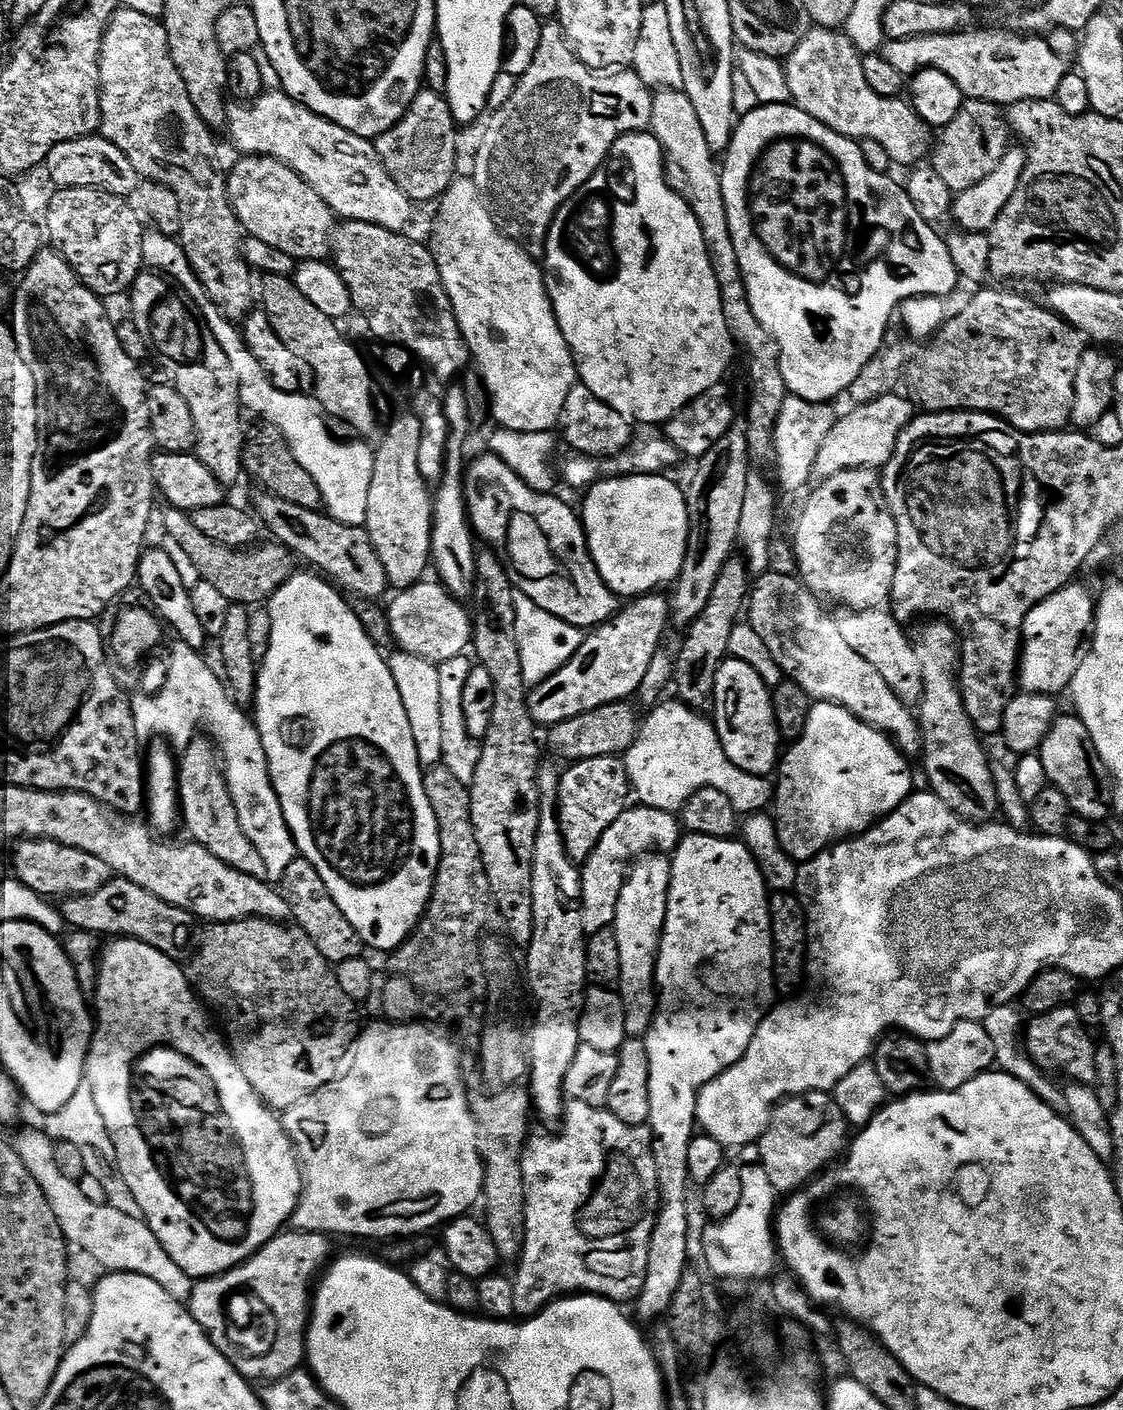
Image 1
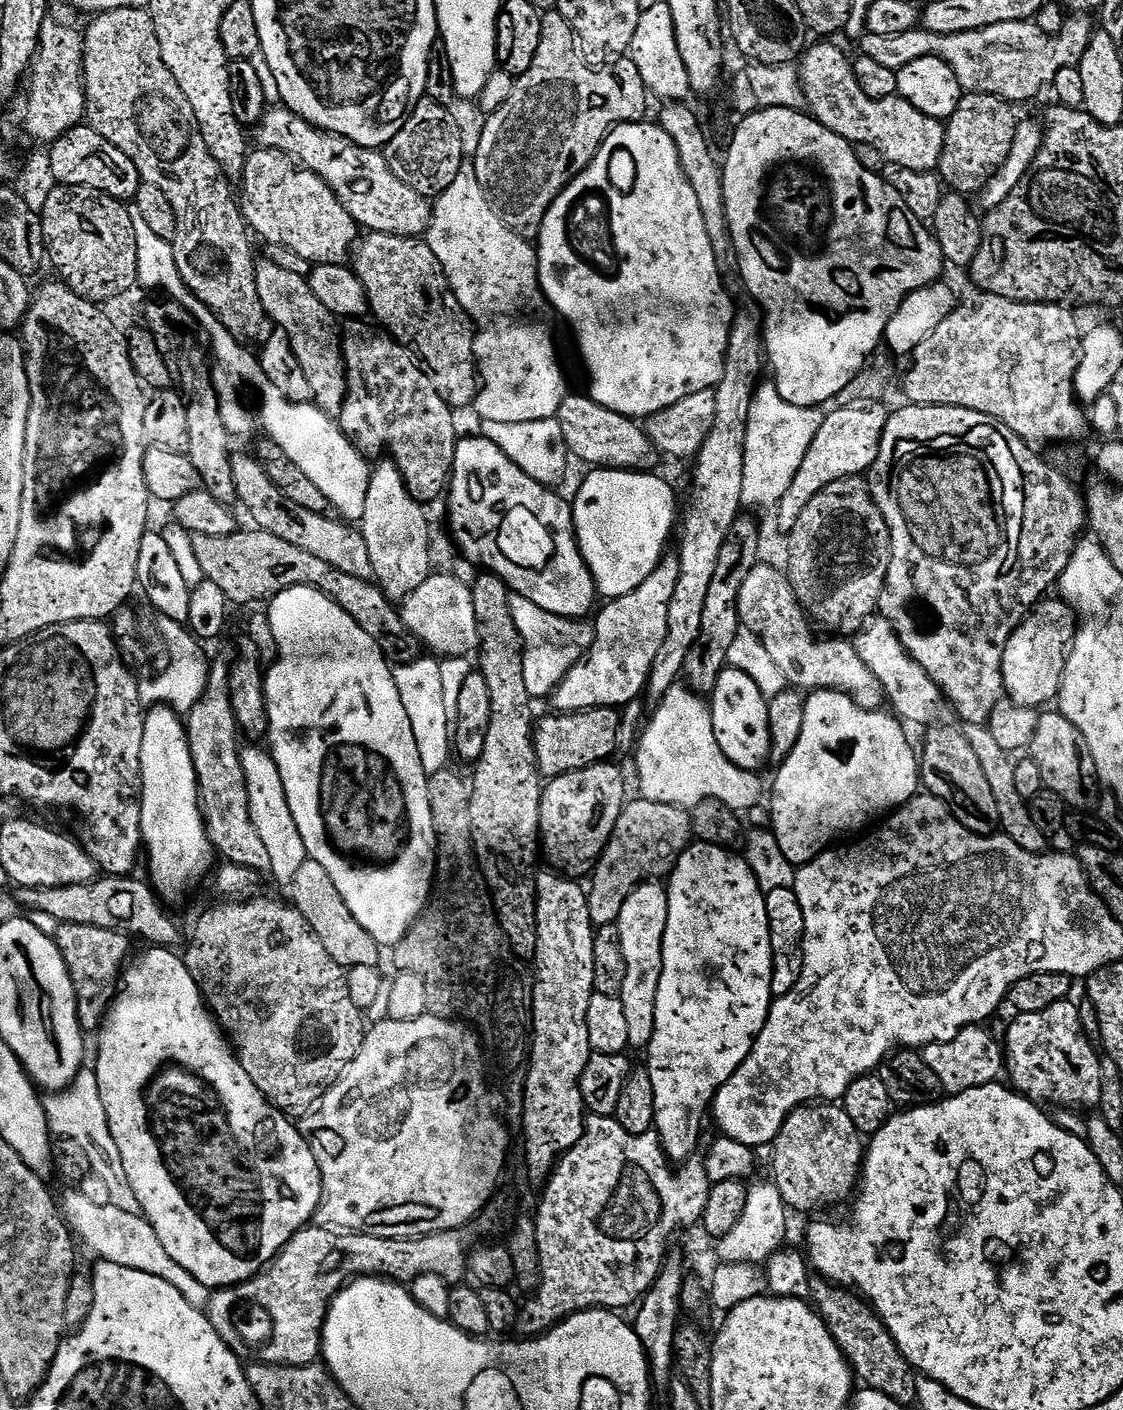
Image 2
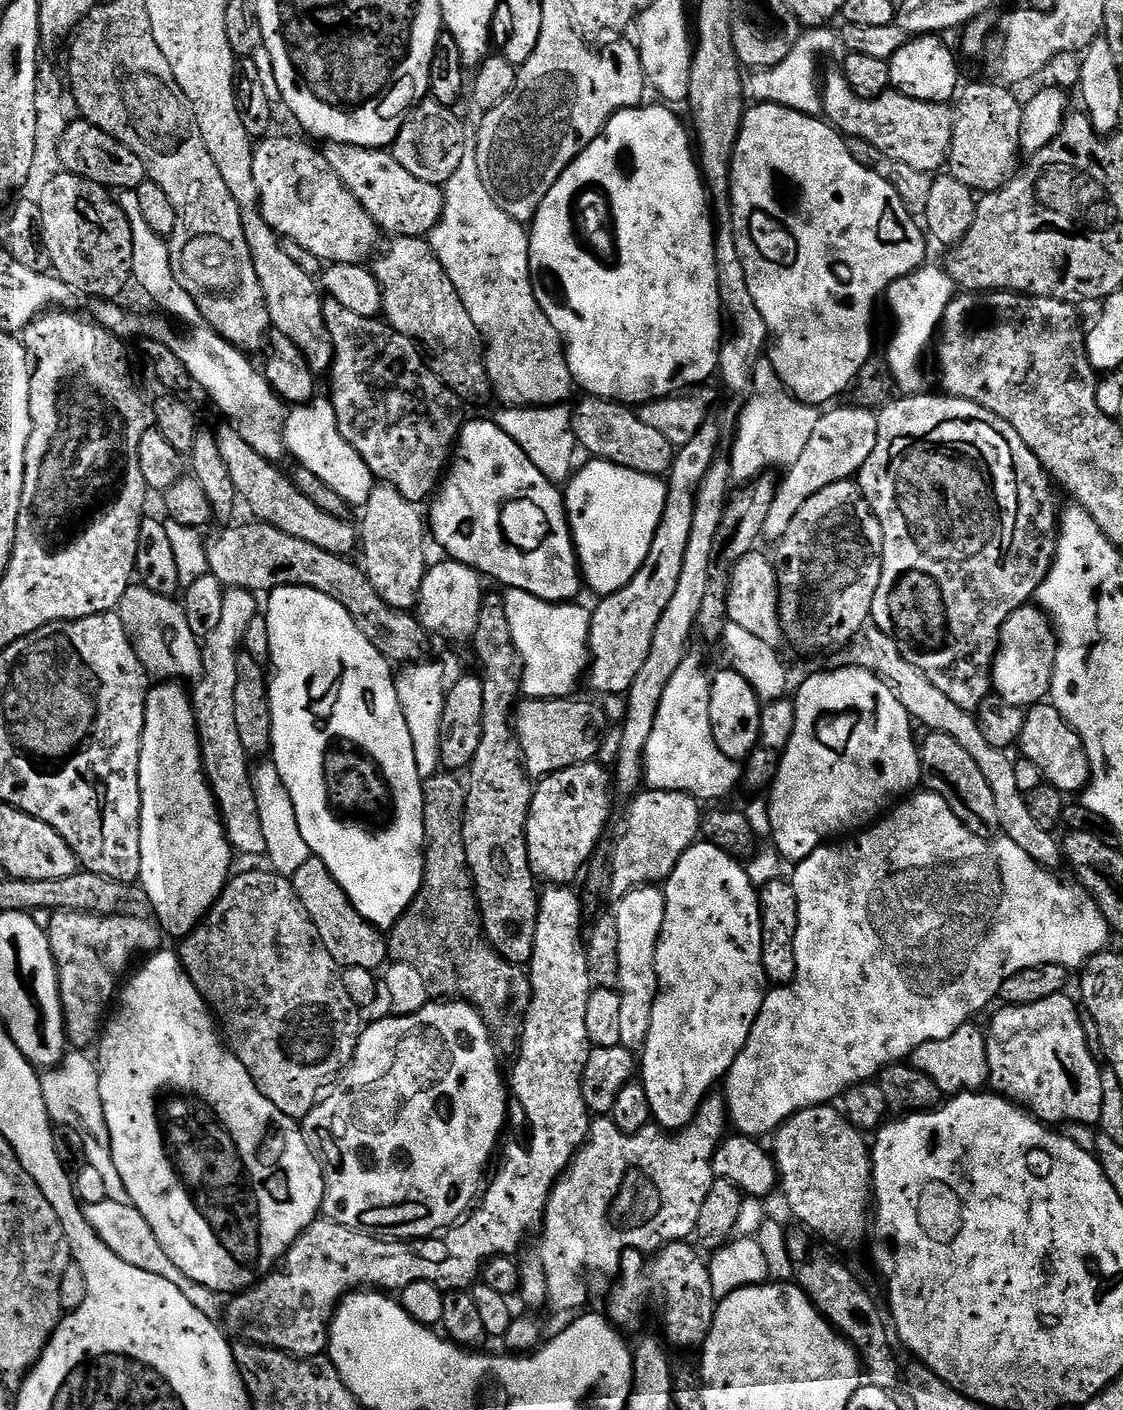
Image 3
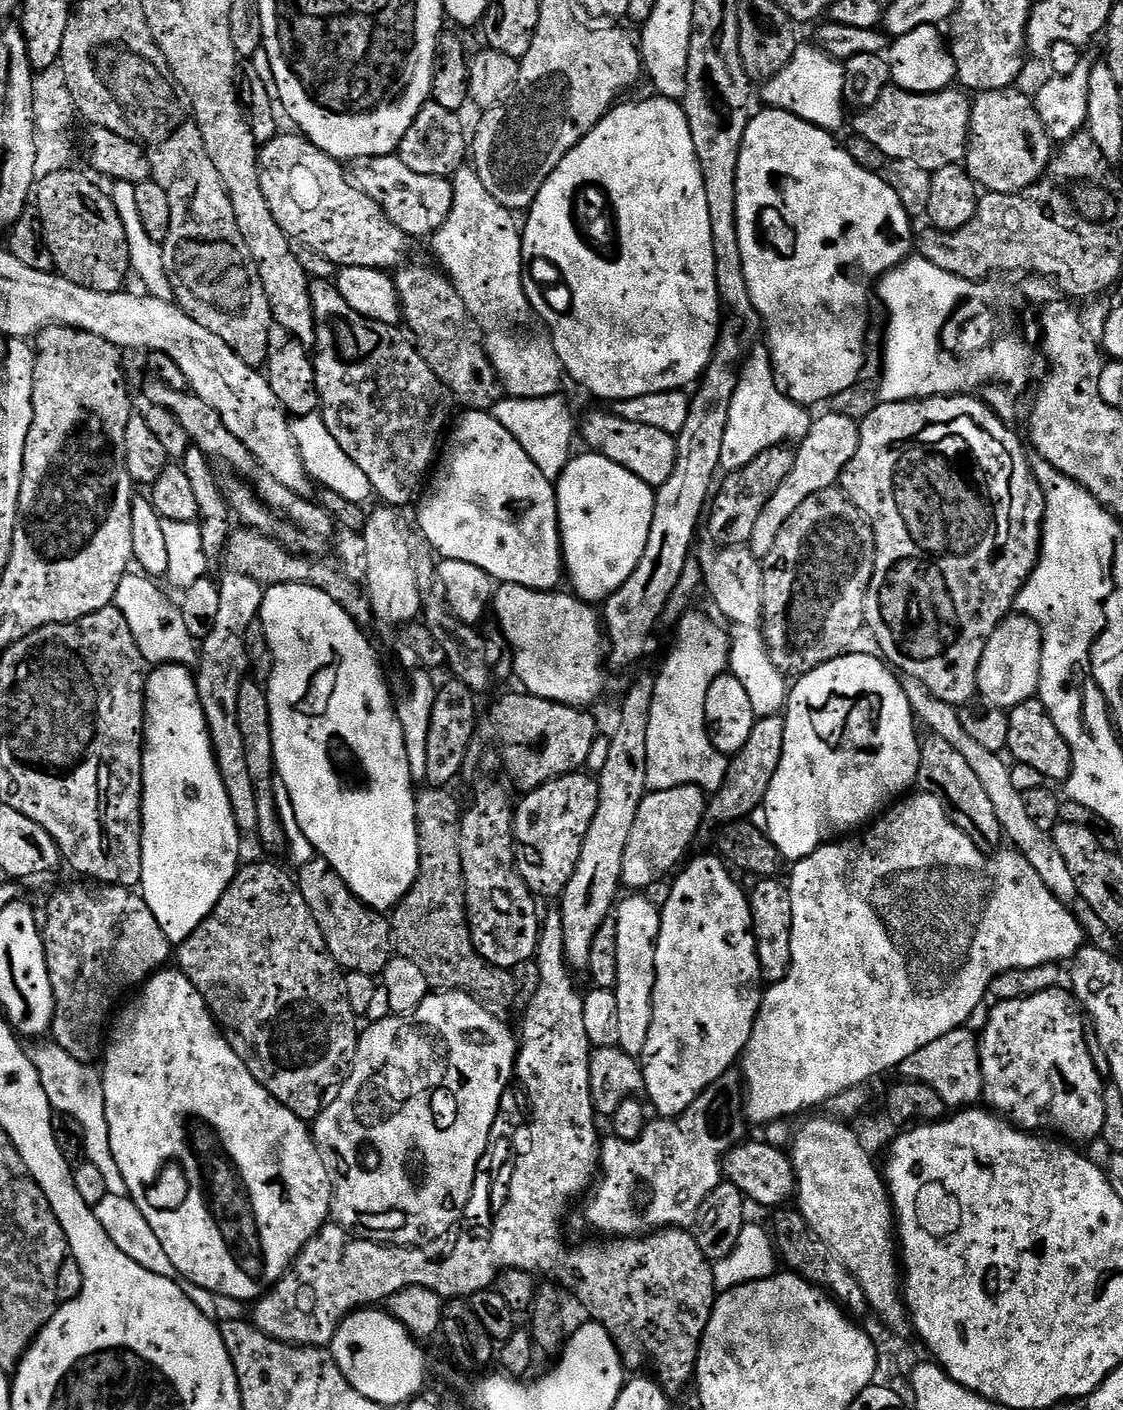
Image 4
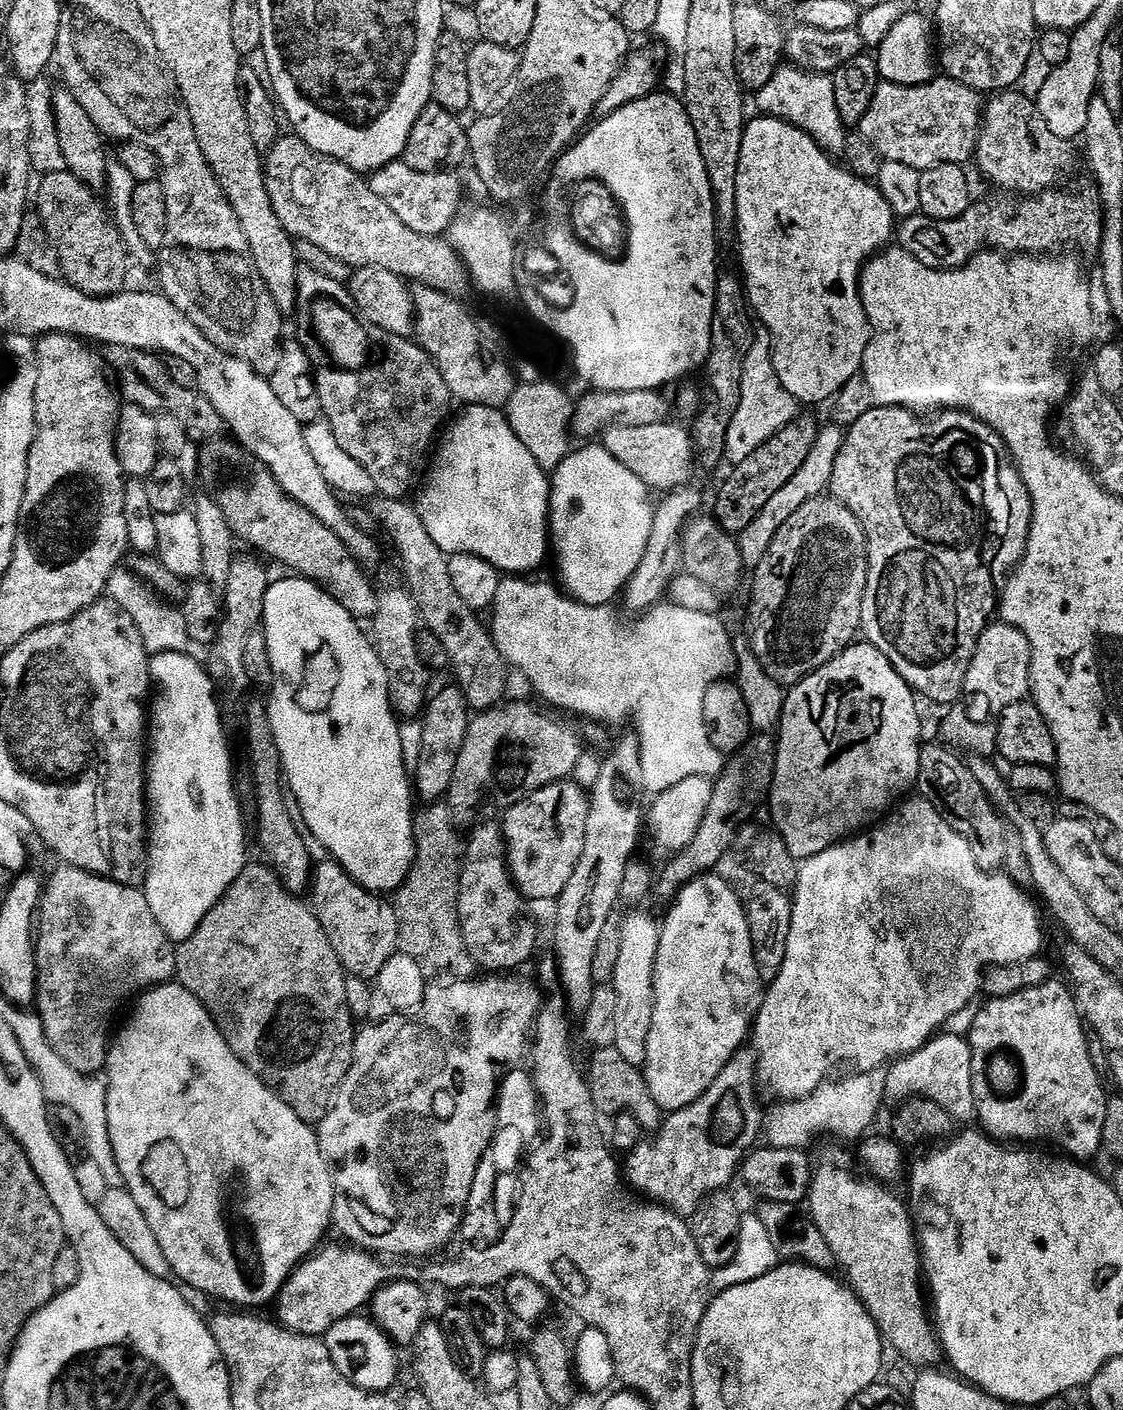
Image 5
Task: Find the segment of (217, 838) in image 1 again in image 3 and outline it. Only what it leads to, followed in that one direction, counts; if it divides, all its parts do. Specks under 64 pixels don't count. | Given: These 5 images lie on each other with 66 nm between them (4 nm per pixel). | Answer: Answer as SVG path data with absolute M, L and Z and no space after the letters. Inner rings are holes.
M229 588L222 598L222 615L218 626L207 633L202 640L204 654L204 673L195 681L191 689L192 709L196 715L196 733L200 739L200 761L204 764L204 776L208 779L208 789L216 799L216 809L220 812L220 819L224 821L224 833L228 835L228 842L237 853L244 856L261 856L267 853L266 838L262 834L262 824L258 818L258 800L252 785L253 769L248 768L250 757L242 746L242 738L238 734L238 722L234 718L234 689L238 686L238 662L242 655L242 645L246 626L258 614L256 608L257 593L246 589Z

